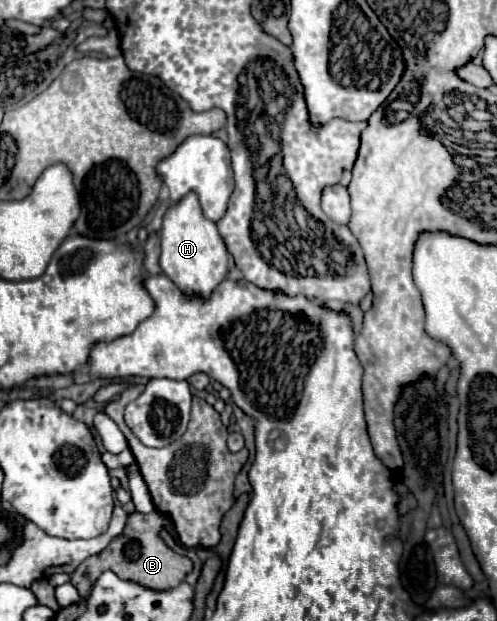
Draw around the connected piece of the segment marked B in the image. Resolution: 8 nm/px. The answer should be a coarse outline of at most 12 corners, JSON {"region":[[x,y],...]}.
{"region":[[158,512],[128,516],[124,532],[86,558],[72,584],[82,600],[104,570],[172,590],[192,570],[158,536]]}

